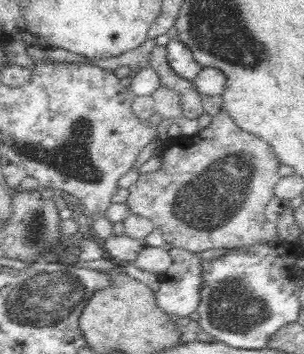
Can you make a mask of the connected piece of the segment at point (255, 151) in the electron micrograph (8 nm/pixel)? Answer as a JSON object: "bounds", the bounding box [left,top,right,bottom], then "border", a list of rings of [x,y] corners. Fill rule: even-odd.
{"bounds":[125,108,281,254],"border":[[[224,108],[194,138],[180,136],[168,141],[160,162],[159,170],[139,173],[138,180],[127,189],[130,195],[125,204],[132,214],[148,218],[154,230],[162,234],[165,243],[196,254],[206,250],[230,251],[259,243],[271,244],[277,240],[277,228],[268,223],[264,211],[281,179],[277,171],[280,166],[278,159],[269,144],[242,132]]]}

